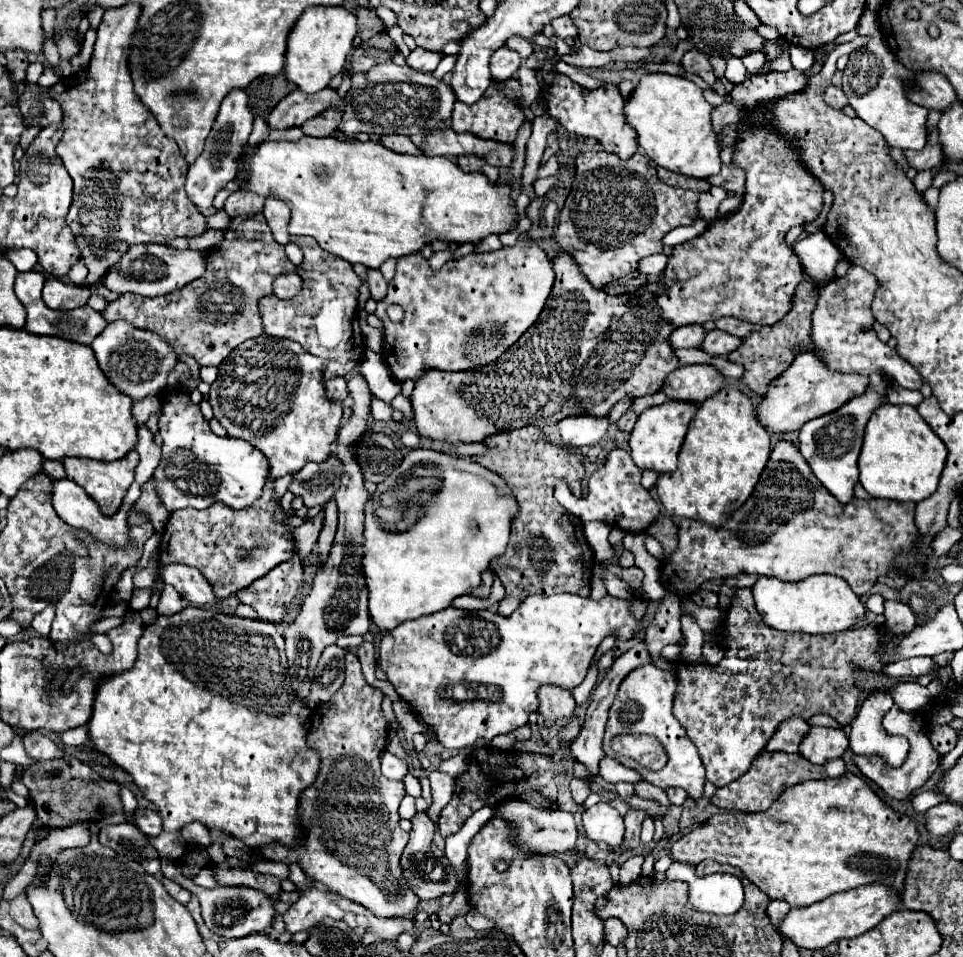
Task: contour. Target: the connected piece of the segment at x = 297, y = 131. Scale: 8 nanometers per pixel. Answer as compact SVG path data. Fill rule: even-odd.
M290 127L290 129L284 129L284 131L270 131L270 139L290 139L290 141L296 141L296 139L300 139L304 133L302 133L302 129L300 127Z

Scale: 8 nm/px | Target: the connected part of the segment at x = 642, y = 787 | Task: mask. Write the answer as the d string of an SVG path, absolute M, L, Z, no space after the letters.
M638 781L638 783L634 783L634 787L636 787L638 795L642 795L642 797L646 797L646 799L656 799L660 805L664 805L666 807L670 807L670 805L672 805L672 803L668 801L668 797L666 797L664 789L660 789L660 787L654 787L654 785L646 783L646 781Z

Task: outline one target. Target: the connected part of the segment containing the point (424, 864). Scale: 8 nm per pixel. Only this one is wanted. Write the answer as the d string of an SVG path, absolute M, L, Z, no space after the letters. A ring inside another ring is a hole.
M418 811L414 817L412 817L412 831L410 831L410 841L402 853L402 859L400 859L400 867L404 869L404 877L408 877L410 885L412 885L412 893L416 893L416 897L420 897L420 901L428 901L428 899L438 899L442 893L454 893L456 891L456 871L454 867L446 861L446 859L436 859L430 851L430 841L434 837L434 831L436 831L436 823L432 823L432 819L428 817L428 813L424 811ZM436 867L442 867L444 873L442 873L442 879L434 881L432 879L432 871Z

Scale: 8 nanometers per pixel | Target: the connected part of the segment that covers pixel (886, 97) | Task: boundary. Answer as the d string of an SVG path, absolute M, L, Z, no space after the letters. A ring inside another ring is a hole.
M866 9L856 28L858 35L870 37L870 45L860 47L856 53L850 55L850 61L844 69L844 83L842 91L848 97L848 103L854 107L856 115L882 133L890 147L900 149L922 149L928 139L926 131L926 115L928 109L914 105L904 95L904 83L908 71L902 63L896 61L896 55L888 49L884 39L880 37L878 29L878 13Z

